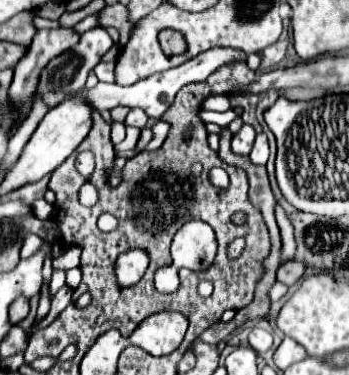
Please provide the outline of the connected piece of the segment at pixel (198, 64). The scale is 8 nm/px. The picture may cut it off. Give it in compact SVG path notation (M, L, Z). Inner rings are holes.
M212 48L212 50L206 50L206 52L200 52L196 58L172 68L172 70L166 70L166 72L160 72L160 74L152 74L132 86L118 86L118 84L104 84L104 82L98 82L98 86L94 88L84 88L80 92L74 92L70 98L76 98L76 96L84 96L84 100L88 100L88 104L92 104L92 108L96 108L98 112L104 112L104 110L112 110L116 106L130 106L130 108L142 108L150 118L160 118L168 106L172 104L176 92L190 84L190 82L204 82L214 70L218 70L220 66L226 66L226 64L232 64L232 62L246 62L248 54L246 52L240 52L238 48Z

